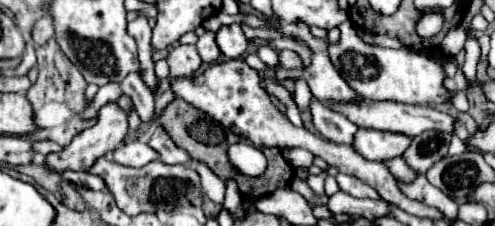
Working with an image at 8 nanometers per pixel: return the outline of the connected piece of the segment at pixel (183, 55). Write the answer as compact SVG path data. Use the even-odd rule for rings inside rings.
M192 44L172 48L166 60L168 60L168 66L170 66L170 76L172 78L192 76L202 66L202 60L200 60L200 56L196 52L196 46L192 46Z

